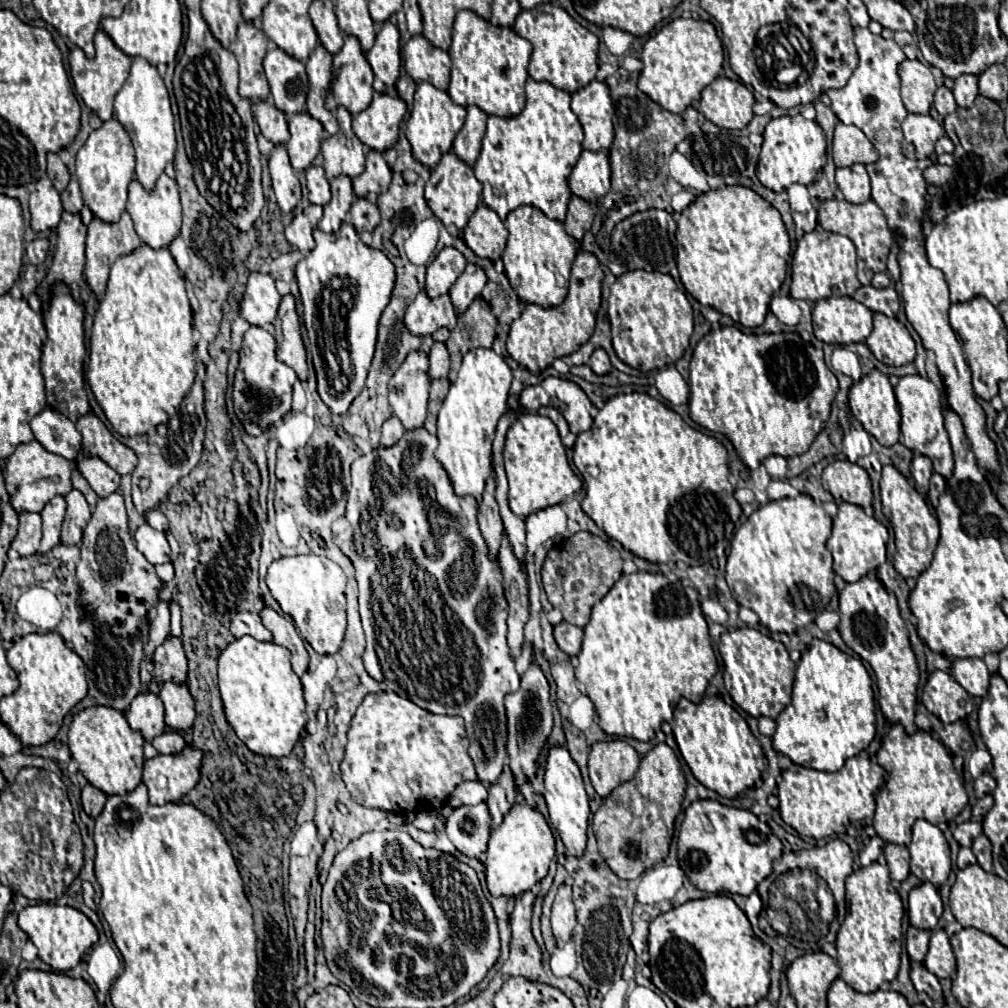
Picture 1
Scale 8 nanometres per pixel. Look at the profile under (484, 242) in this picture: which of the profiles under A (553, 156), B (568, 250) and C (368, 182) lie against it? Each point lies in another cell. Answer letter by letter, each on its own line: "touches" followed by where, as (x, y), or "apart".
A: touches (493, 209)
B: touches (506, 238)
C: apart

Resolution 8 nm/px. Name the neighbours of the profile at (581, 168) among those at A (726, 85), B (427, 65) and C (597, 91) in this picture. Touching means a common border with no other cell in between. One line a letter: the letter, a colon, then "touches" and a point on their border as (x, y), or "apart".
A: apart
B: apart
C: touches (595, 151)

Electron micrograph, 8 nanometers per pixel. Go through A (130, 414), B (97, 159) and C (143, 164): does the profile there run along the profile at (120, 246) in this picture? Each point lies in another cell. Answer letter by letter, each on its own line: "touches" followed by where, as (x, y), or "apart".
A: touches (111, 265)
B: touches (109, 221)
C: apart

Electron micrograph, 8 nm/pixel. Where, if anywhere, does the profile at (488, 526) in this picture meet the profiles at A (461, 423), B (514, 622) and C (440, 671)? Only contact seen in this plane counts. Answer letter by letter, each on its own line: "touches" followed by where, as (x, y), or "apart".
A: touches (483, 485)
B: touches (500, 543)
C: touches (482, 532)

